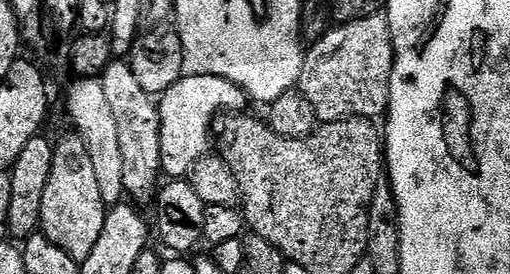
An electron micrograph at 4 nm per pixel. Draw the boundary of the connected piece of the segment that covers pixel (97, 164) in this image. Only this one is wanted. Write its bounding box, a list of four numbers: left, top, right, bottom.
[66,78,123,208]

